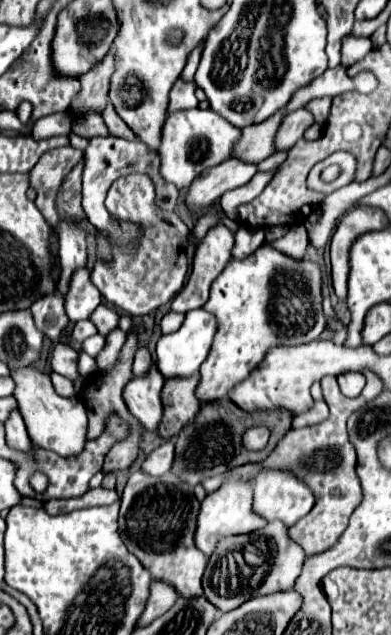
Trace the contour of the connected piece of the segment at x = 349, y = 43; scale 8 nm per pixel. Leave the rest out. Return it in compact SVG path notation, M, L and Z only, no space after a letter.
M345 37L343 39L343 49L341 49L341 65L343 67L351 67L353 63L361 61L369 51L373 49L371 39L359 39L359 37Z

